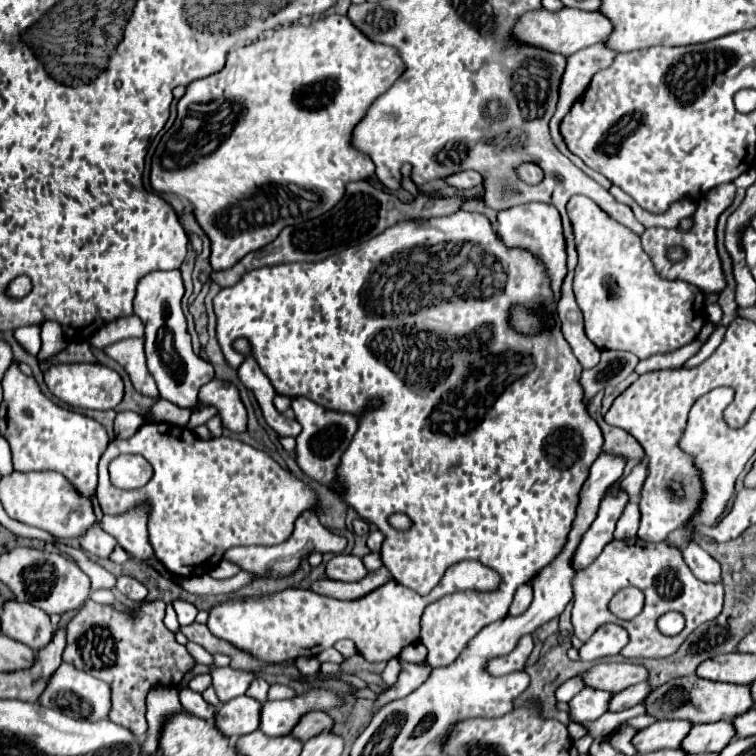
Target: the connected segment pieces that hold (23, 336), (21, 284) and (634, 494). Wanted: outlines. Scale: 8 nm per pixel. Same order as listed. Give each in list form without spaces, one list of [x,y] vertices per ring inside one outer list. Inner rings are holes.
[[[30,324],[30,326],[22,326],[14,330],[14,338],[24,346],[26,352],[30,352],[32,356],[36,356],[40,352],[40,324]]]
[[[18,276],[18,278],[14,278],[10,284],[8,284],[8,288],[6,288],[6,294],[10,296],[10,298],[24,298],[28,292],[32,290],[32,282],[30,282],[30,278],[28,276]]]
[[[640,462],[632,472],[630,476],[626,476],[622,482],[620,482],[620,488],[628,494],[628,500],[630,502],[638,502],[640,500],[640,488],[644,484],[644,476],[646,476],[646,468],[644,468],[644,462]]]

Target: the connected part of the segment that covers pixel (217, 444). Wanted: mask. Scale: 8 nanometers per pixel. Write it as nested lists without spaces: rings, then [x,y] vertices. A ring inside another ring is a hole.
[[[162,422],[144,424],[132,438],[116,438],[108,444],[106,452],[100,458],[100,478],[96,496],[104,514],[120,514],[138,502],[150,500],[152,512],[148,518],[148,542],[156,558],[168,568],[168,572],[184,578],[194,574],[202,576],[206,574],[206,570],[216,568],[224,552],[232,546],[276,546],[286,542],[294,530],[296,518],[306,510],[318,508],[318,496],[312,486],[306,486],[304,480],[282,468],[266,452],[256,450],[244,444],[242,440],[226,436],[202,440],[194,436],[194,432],[188,428]],[[120,454],[140,454],[150,462],[154,474],[146,486],[134,490],[122,490],[112,486],[108,478],[108,464]]]

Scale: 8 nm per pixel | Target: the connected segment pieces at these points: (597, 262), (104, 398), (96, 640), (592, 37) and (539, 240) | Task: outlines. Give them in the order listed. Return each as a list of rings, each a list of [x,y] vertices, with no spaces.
[[[572,196],[567,212],[578,253],[573,290],[588,338],[598,348],[628,350],[640,360],[690,344],[706,322],[704,294],[688,282],[662,278],[642,250],[642,244],[636,242],[636,234],[616,226],[588,197]]]
[[[54,364],[48,368],[48,372],[44,372],[44,382],[56,398],[78,408],[112,410],[122,402],[124,396],[124,382],[120,374],[102,364]]]
[[[88,600],[78,616],[72,620],[76,626],[68,626],[68,644],[64,650],[64,662],[88,672],[90,676],[110,684],[112,708],[108,718],[133,732],[137,737],[145,736],[146,694],[152,686],[178,686],[184,676],[194,668],[194,658],[174,640],[174,634],[164,626],[166,604],[142,602],[136,610],[136,618],[128,618],[112,610],[110,606]]]
[[[540,8],[536,12],[524,14],[518,20],[518,24],[514,28],[514,36],[520,42],[570,56],[572,52],[578,52],[580,48],[608,40],[612,30],[614,30],[612,22],[600,12],[586,12],[586,10],[576,10],[576,8],[562,8],[560,12],[548,12],[546,8]]]
[[[530,202],[530,204],[514,206],[514,208],[498,214],[496,232],[508,248],[522,248],[544,264],[548,278],[550,278],[550,288],[552,288],[556,302],[558,302],[560,300],[560,286],[562,286],[562,280],[568,272],[568,268],[566,268],[566,244],[562,240],[562,222],[560,222],[558,210],[554,206],[542,204],[542,202]]]

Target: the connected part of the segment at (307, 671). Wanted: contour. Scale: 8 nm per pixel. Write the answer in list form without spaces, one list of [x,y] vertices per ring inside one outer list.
[[[298,658],[294,666],[296,666],[298,672],[304,674],[304,676],[312,676],[312,674],[316,674],[316,672],[320,670],[320,662],[318,662],[316,658]]]

